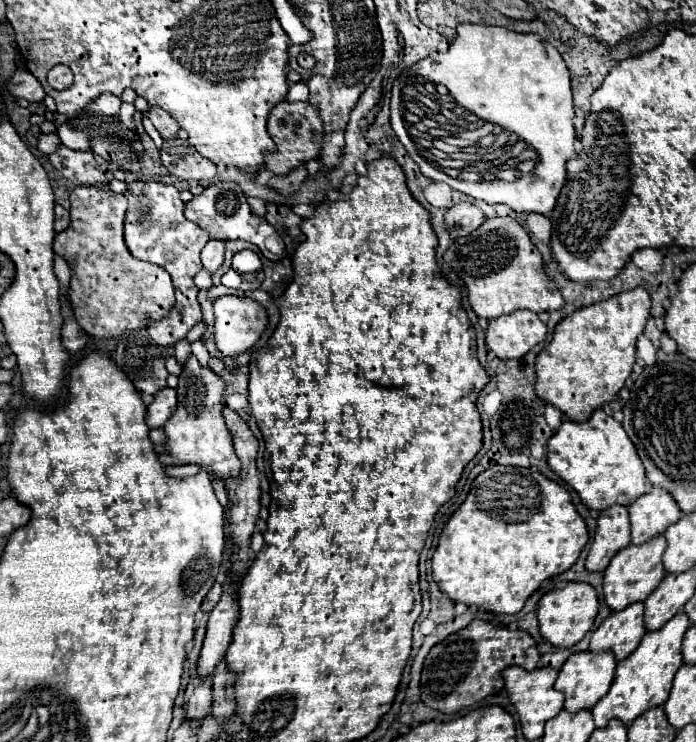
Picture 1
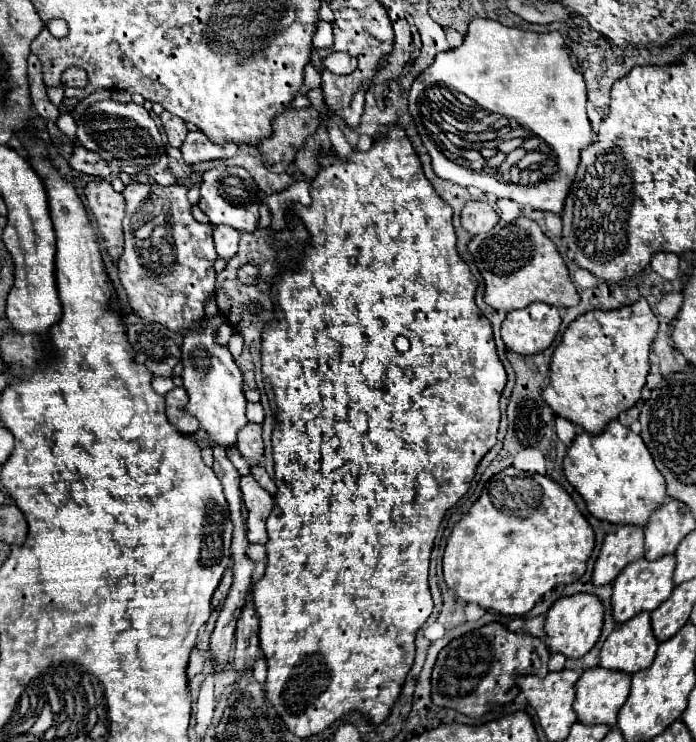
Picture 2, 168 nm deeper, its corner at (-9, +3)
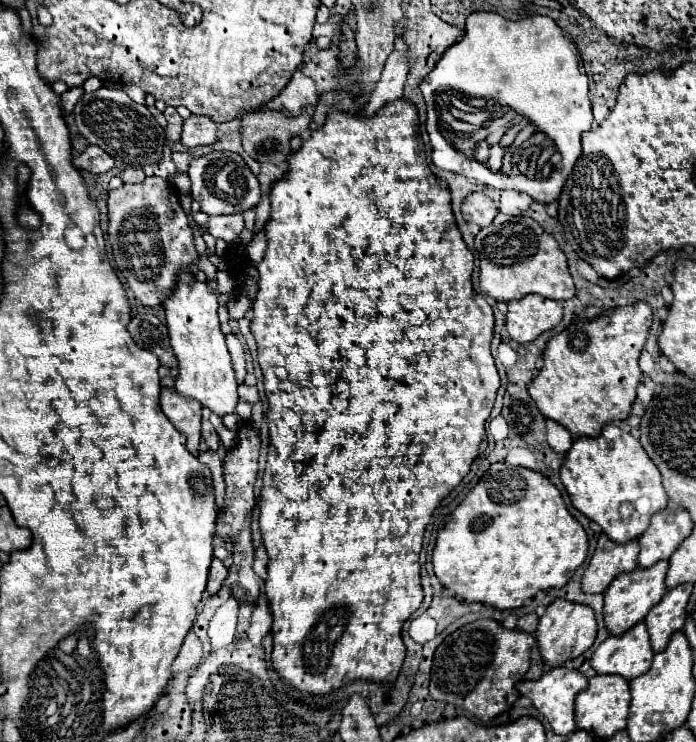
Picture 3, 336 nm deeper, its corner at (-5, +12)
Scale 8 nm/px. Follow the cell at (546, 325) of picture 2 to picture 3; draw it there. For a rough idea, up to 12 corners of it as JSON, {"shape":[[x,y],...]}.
{"shape":[[531,294],[509,302],[505,328],[533,342],[563,318],[555,300]]}

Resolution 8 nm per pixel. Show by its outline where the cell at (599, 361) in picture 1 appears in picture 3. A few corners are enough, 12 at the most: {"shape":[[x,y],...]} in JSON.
{"shape":[[645,302],[553,336],[529,386],[573,436],[625,420]]}

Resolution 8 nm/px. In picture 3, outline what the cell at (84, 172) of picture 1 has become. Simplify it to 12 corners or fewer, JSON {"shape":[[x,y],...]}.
{"shape":[[89,146],[73,164],[79,170],[105,174],[115,160],[99,146]]}

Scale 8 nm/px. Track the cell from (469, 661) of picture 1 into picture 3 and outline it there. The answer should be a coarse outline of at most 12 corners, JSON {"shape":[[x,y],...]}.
{"shape":[[477,620],[435,650],[429,694],[483,722],[545,666],[533,634]]}

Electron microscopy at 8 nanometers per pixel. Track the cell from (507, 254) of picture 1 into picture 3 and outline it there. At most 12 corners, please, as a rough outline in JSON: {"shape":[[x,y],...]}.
{"shape":[[497,214],[475,236],[495,300],[575,296],[567,258],[533,218]]}

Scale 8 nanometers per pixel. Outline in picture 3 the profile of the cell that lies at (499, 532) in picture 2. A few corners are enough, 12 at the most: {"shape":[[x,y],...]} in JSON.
{"shape":[[491,464],[433,568],[501,610],[563,588],[587,534],[539,472]]}

